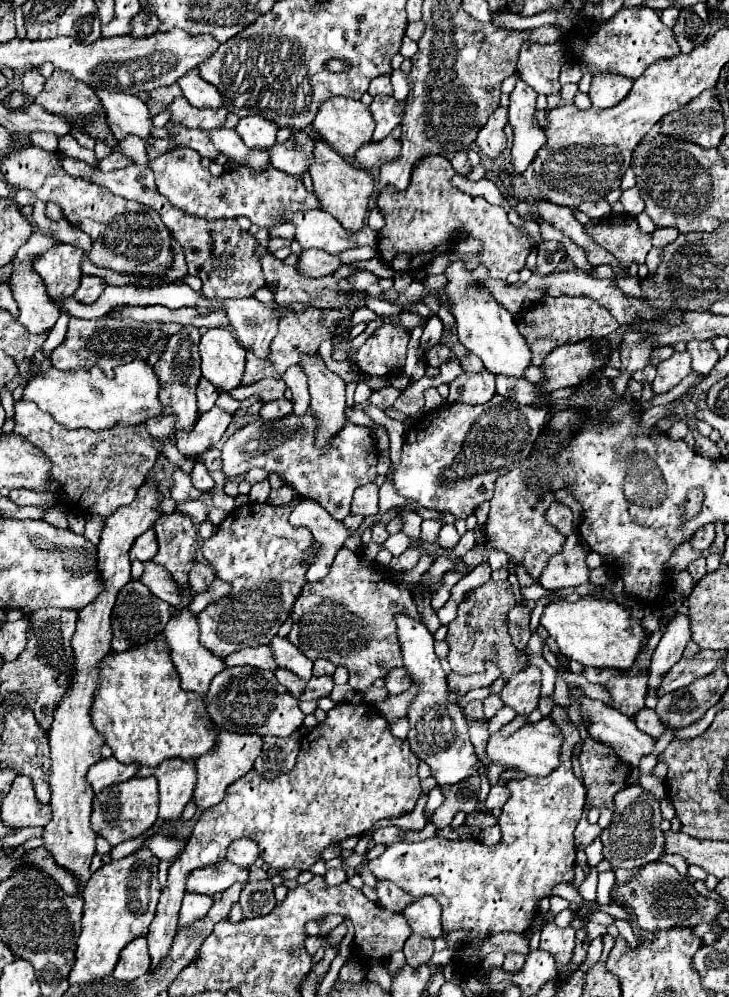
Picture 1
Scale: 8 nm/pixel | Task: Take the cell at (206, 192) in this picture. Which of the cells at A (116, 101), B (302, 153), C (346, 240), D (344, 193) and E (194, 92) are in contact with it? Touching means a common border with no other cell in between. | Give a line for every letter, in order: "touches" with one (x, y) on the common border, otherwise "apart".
A: touches (135, 135)
B: touches (285, 172)
C: touches (302, 210)
D: touches (317, 199)
E: apart

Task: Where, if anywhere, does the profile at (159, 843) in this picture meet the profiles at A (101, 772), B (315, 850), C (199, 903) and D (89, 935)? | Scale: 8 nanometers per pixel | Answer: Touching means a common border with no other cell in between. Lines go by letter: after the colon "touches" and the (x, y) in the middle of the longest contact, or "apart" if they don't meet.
A: apart
B: touches (180, 853)
C: apart
D: touches (152, 852)

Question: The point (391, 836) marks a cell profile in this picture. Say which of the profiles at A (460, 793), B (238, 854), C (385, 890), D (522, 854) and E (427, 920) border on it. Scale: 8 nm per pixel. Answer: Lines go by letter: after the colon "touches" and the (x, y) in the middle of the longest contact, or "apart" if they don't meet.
A: touches (434, 824)
B: apart
C: apart
D: touches (411, 841)
E: apart

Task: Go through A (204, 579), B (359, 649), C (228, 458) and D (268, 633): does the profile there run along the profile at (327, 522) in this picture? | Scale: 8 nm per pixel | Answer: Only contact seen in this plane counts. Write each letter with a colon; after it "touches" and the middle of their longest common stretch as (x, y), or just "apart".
A: apart
B: touches (329, 568)
C: touches (321, 505)
D: touches (300, 526)

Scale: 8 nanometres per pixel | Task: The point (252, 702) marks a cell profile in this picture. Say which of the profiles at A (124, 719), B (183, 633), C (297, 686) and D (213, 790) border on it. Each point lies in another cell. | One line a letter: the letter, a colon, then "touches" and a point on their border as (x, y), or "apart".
A: touches (209, 716)
B: touches (212, 681)
C: touches (285, 687)
D: touches (234, 732)

